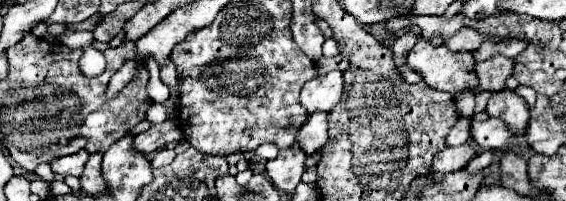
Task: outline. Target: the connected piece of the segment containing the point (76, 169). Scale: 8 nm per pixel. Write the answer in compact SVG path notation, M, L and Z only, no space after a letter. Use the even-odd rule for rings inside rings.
M79 150L77 154L71 154L71 156L61 156L53 162L49 162L49 166L53 168L53 172L61 174L61 176L81 176L85 164L87 164L87 158L89 154L85 150Z

